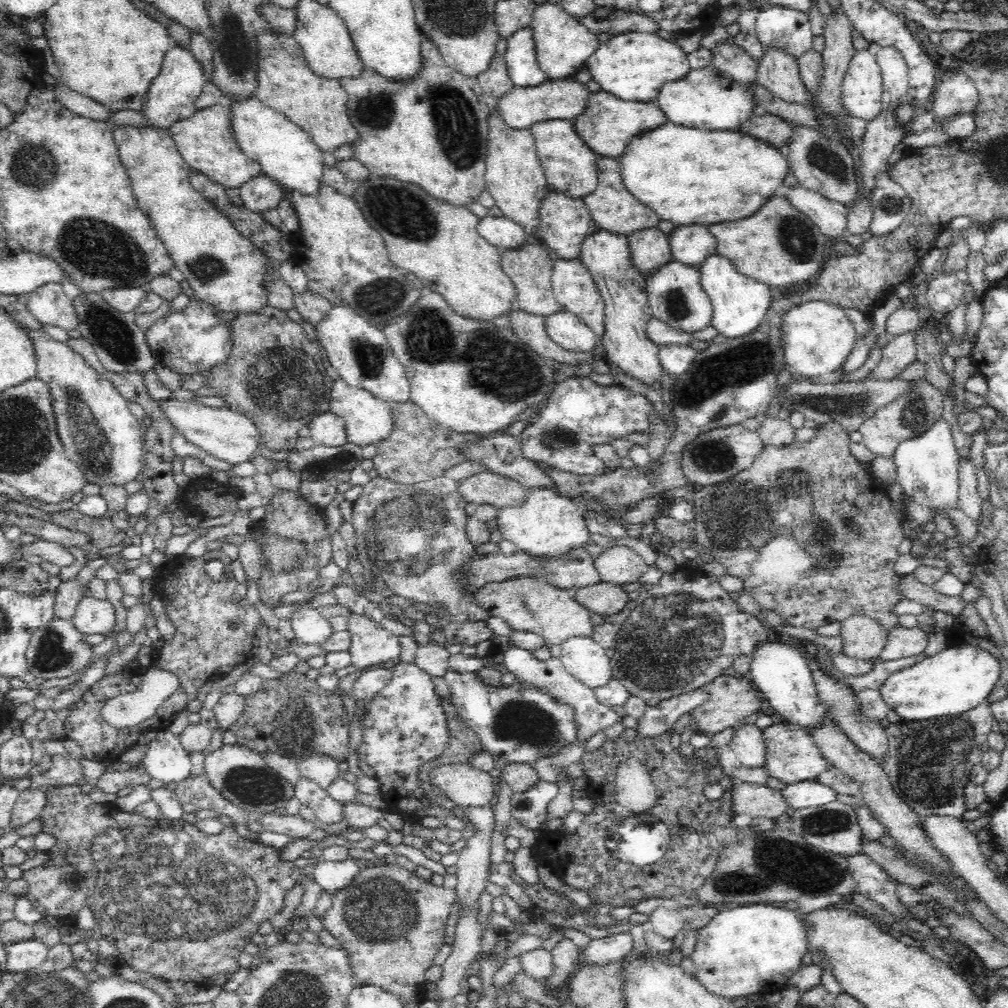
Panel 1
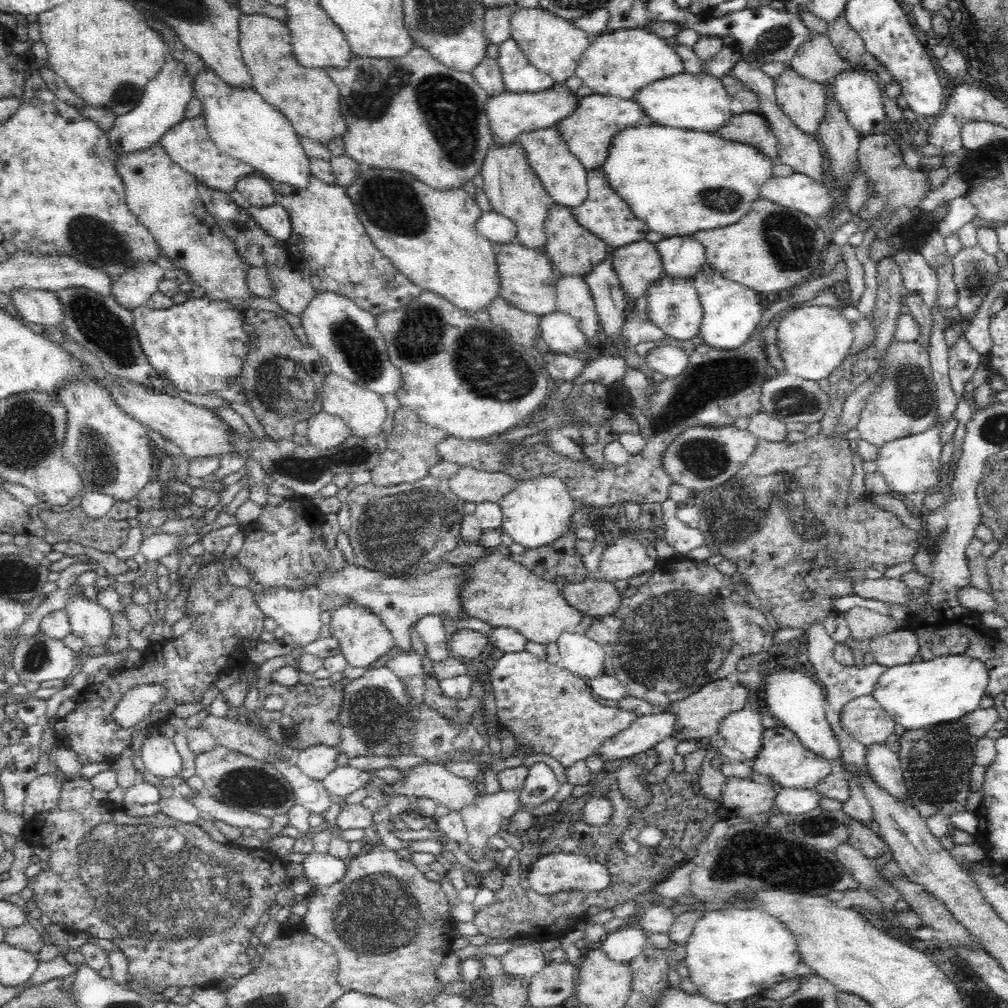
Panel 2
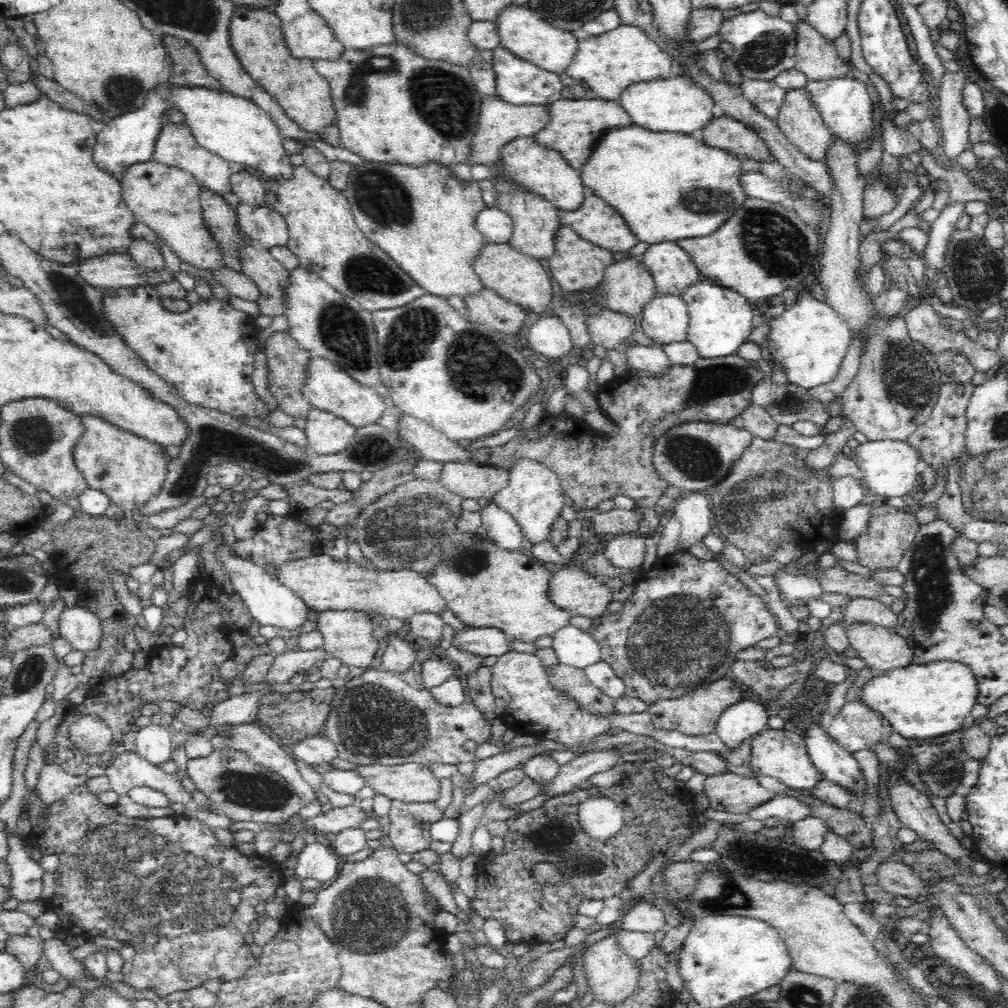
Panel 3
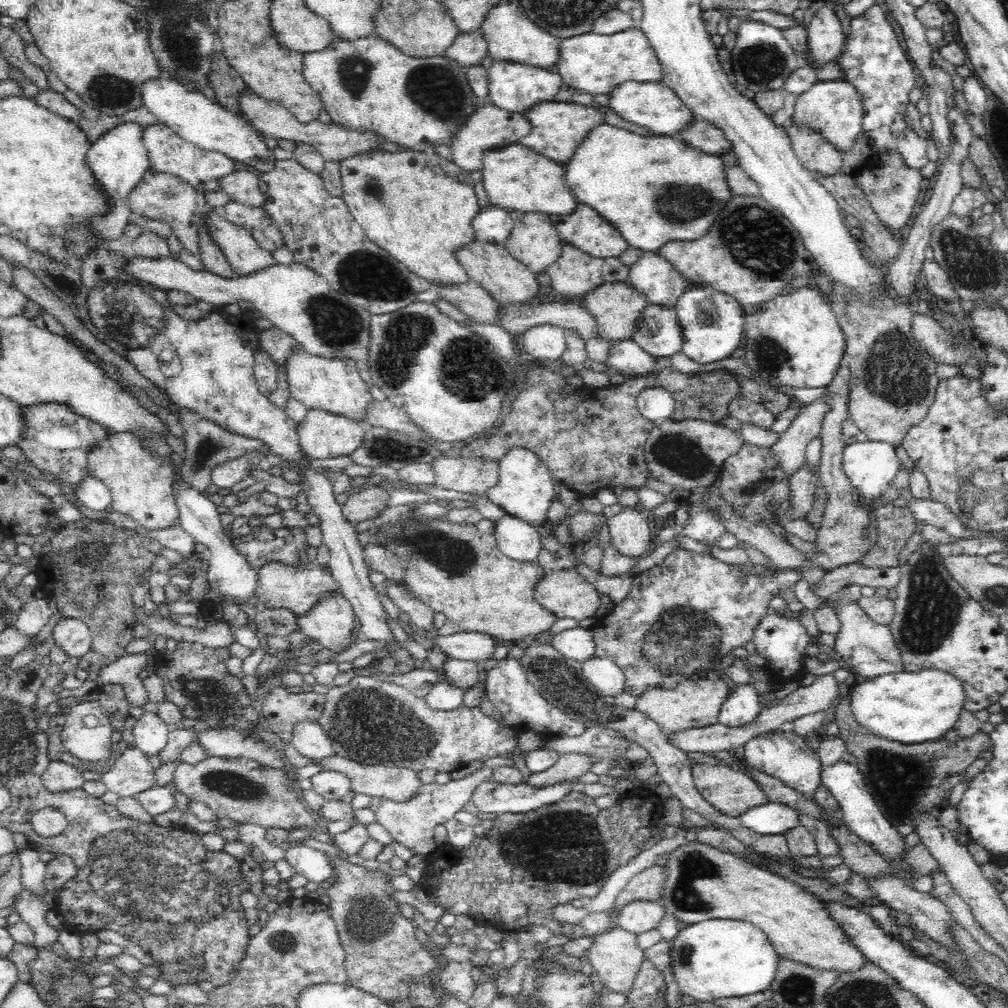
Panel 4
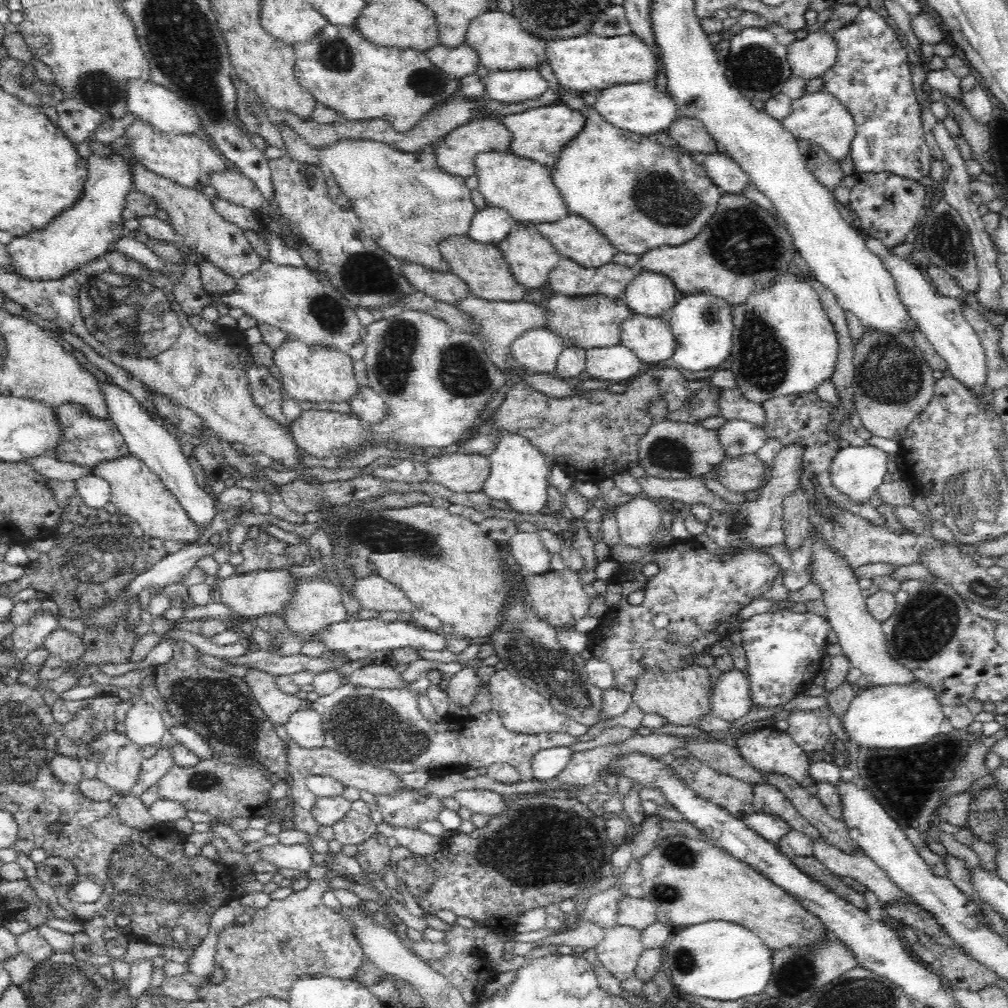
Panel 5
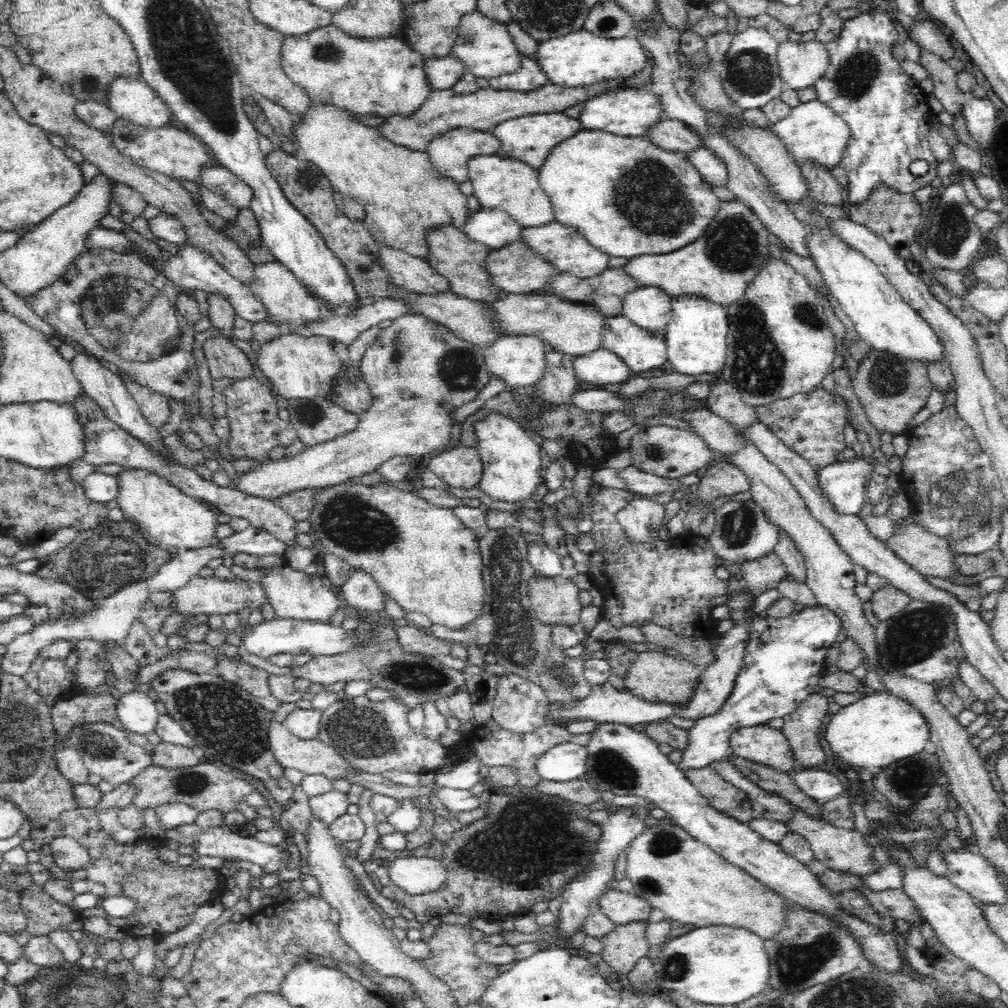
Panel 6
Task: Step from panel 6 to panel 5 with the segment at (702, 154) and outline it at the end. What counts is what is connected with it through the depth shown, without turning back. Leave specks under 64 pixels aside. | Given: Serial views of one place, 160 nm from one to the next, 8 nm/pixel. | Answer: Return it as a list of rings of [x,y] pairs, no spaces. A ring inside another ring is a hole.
[[[708,154],[700,159],[712,183],[716,184],[723,193],[742,195],[743,190],[751,184],[740,166],[727,155]]]

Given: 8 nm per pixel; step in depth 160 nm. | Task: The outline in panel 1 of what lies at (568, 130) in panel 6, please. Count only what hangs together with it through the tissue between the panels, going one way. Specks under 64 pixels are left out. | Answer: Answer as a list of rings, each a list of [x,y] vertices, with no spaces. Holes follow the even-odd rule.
[[[601,90],[590,94],[586,108],[574,119],[574,131],[595,155],[620,158],[626,153],[627,145],[634,136],[666,123],[666,115],[662,114],[655,101],[622,100],[616,95]]]

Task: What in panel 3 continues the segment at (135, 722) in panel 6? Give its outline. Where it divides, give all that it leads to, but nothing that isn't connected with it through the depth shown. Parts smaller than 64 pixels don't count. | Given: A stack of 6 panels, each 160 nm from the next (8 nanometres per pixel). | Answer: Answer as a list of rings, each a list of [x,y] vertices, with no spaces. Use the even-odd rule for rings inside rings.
[[[156,724],[140,727],[136,734],[136,752],[152,765],[166,763],[172,758],[173,735],[168,727]]]

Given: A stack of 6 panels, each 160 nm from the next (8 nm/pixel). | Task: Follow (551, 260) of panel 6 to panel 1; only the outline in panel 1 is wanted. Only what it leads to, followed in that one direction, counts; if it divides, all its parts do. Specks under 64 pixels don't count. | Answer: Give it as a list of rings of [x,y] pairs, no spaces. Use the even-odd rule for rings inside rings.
[[[600,157],[597,161],[598,185],[594,192],[584,197],[585,206],[590,212],[596,227],[600,231],[612,232],[616,235],[630,236],[634,232],[645,231],[646,228],[654,228],[661,220],[646,207],[644,203],[638,202],[626,188],[623,187],[622,174],[618,158]]]

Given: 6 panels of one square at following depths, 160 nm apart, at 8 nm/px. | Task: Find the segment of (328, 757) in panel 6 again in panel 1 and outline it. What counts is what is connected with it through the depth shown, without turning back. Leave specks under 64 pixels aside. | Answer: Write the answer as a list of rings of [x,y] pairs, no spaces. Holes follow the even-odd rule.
[[[468,763],[444,764],[444,766],[434,768],[429,776],[430,780],[432,780],[432,787],[436,784],[436,789],[444,790],[444,794],[454,802],[454,806],[461,808],[488,806],[498,792],[496,773],[471,768]]]

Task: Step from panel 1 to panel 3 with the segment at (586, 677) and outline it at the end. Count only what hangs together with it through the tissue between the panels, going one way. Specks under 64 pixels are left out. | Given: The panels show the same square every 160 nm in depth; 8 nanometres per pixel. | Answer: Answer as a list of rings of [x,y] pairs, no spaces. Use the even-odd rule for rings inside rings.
[[[566,626],[554,634],[553,646],[561,664],[580,670],[601,661],[601,647],[587,632]]]

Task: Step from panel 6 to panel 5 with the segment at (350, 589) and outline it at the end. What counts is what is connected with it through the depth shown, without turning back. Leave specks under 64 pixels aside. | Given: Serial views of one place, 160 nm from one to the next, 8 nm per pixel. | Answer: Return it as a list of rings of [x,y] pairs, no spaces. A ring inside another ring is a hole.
[[[376,574],[357,578],[352,591],[362,609],[379,612],[394,610],[394,612],[406,612],[406,614],[412,614],[417,609],[406,598],[404,591]]]

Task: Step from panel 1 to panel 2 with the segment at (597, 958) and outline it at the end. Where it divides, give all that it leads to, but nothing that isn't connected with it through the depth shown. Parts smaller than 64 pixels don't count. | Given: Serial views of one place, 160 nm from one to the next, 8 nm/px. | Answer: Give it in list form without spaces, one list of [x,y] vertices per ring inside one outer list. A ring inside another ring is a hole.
[[[623,926],[613,930],[605,940],[600,941],[599,946],[610,960],[628,963],[643,951],[648,942],[642,933],[642,928]]]

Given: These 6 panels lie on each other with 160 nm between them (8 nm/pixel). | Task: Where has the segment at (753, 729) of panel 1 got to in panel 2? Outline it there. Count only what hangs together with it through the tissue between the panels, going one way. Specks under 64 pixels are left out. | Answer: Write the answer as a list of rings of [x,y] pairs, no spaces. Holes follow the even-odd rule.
[[[748,707],[731,713],[720,722],[718,732],[707,741],[717,746],[724,760],[733,763],[753,762],[767,729],[762,725],[763,713],[763,710],[752,711]]]

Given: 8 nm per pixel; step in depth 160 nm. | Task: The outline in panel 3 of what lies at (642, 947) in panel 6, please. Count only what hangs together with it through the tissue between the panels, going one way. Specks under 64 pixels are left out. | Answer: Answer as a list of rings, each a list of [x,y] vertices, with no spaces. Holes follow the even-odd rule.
[[[615,933],[586,948],[583,959],[583,970],[587,974],[588,989],[592,990],[595,1000],[615,1006],[624,1002],[636,990],[639,977],[638,960],[620,947]]]

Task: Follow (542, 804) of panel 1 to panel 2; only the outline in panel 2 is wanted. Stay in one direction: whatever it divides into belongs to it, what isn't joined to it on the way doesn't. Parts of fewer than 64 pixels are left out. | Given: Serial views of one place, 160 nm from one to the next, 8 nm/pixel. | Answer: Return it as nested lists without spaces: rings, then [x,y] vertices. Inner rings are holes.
[[[534,764],[529,768],[524,789],[519,792],[519,806],[536,808],[556,796],[560,786],[556,774],[546,764]]]

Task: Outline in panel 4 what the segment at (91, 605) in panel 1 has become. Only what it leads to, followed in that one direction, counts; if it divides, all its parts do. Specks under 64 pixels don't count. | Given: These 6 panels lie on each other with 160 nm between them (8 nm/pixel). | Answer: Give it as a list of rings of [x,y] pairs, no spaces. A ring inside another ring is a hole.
[[[62,617],[56,624],[52,636],[55,645],[62,648],[69,657],[80,659],[91,650],[91,630],[85,623],[83,623],[82,619]]]

